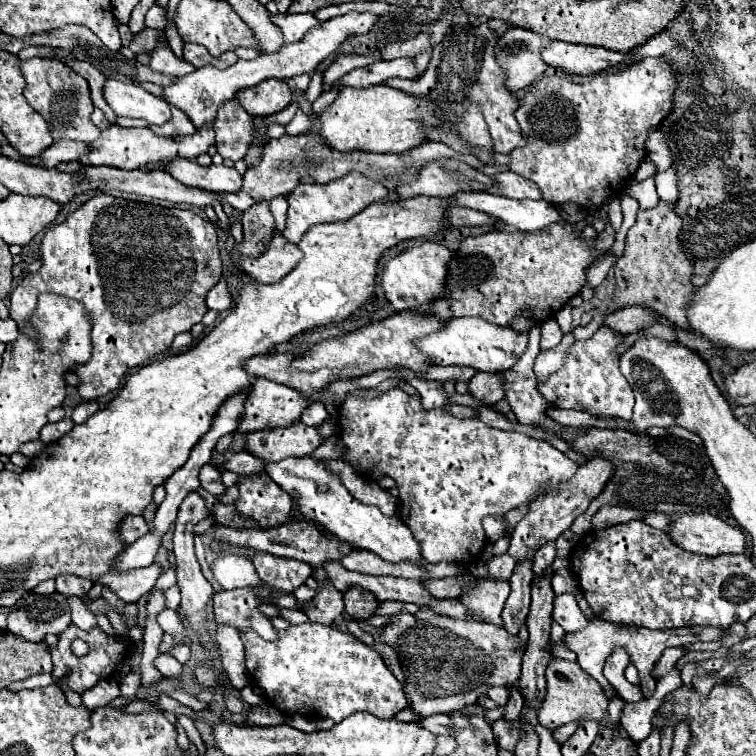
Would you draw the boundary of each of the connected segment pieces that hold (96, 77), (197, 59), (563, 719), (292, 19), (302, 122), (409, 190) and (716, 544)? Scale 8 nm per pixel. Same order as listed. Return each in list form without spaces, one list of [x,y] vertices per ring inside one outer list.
[[[73,61],[73,63],[67,63],[67,65],[73,67],[79,75],[83,75],[83,77],[89,81],[93,105],[105,113],[105,117],[107,117],[109,123],[115,123],[117,115],[115,115],[113,109],[107,105],[107,101],[103,101],[103,81],[105,81],[107,77],[105,77],[101,71],[97,71],[91,63],[85,63],[85,61]]]
[[[183,43],[183,59],[193,67],[203,67],[209,63],[209,53],[203,45],[197,43]]]
[[[553,657],[551,663],[547,665],[547,693],[545,693],[545,699],[543,703],[539,705],[539,711],[537,711],[537,717],[539,717],[539,723],[547,729],[555,729],[555,727],[561,727],[565,723],[571,723],[571,721],[579,721],[585,713],[591,715],[591,719],[599,721],[599,723],[605,723],[609,721],[607,719],[607,703],[609,699],[605,697],[601,685],[589,675],[585,673],[577,661],[565,661],[565,659],[559,659],[559,657]]]
[[[297,13],[297,15],[271,15],[271,21],[283,31],[283,39],[285,43],[295,43],[301,41],[301,37],[321,25],[321,21],[317,17],[313,17],[313,13]]]
[[[297,111],[295,117],[291,119],[291,123],[285,125],[285,131],[287,131],[287,135],[301,135],[301,133],[311,131],[311,125],[313,125],[311,119],[303,111]]]
[[[431,163],[429,167],[425,167],[415,183],[407,183],[407,185],[397,185],[395,193],[403,199],[407,197],[419,197],[419,195],[427,195],[427,197],[449,197],[455,191],[469,191],[467,185],[459,185],[457,181],[453,181],[449,175],[445,175],[443,167],[437,163]]]
[[[683,513],[671,521],[665,533],[677,547],[699,555],[715,557],[745,551],[743,531],[711,513]]]

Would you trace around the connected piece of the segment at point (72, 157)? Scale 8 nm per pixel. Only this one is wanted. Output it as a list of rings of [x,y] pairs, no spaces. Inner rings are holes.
[[[57,141],[49,149],[43,151],[39,167],[53,169],[61,161],[77,161],[87,151],[89,151],[87,143],[81,143],[81,141]]]

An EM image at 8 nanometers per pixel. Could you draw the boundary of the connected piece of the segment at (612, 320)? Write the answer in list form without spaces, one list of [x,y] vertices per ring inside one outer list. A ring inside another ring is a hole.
[[[637,305],[617,309],[605,317],[605,325],[621,335],[635,333],[641,325],[653,325],[653,323],[655,323],[653,311],[645,307],[637,307]]]

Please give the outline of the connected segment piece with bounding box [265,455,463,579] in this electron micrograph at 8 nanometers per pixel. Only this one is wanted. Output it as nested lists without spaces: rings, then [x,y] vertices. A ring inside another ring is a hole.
[[[305,455],[305,457],[287,457],[279,463],[267,461],[265,471],[289,497],[293,497],[293,501],[297,503],[297,507],[299,507],[299,511],[305,519],[323,525],[327,531],[331,531],[339,539],[345,539],[359,549],[367,549],[367,551],[379,555],[385,561],[391,561],[391,563],[399,563],[399,561],[405,561],[405,559],[419,561],[429,569],[429,573],[431,573],[429,579],[445,579],[445,577],[459,575],[463,571],[463,567],[459,563],[429,565],[419,553],[419,543],[415,541],[409,527],[399,517],[397,519],[385,517],[379,511],[379,507],[365,505],[365,503],[357,501],[347,491],[347,487],[343,487],[339,475],[333,473],[321,459]],[[321,485],[325,485],[327,491],[319,491]]]

